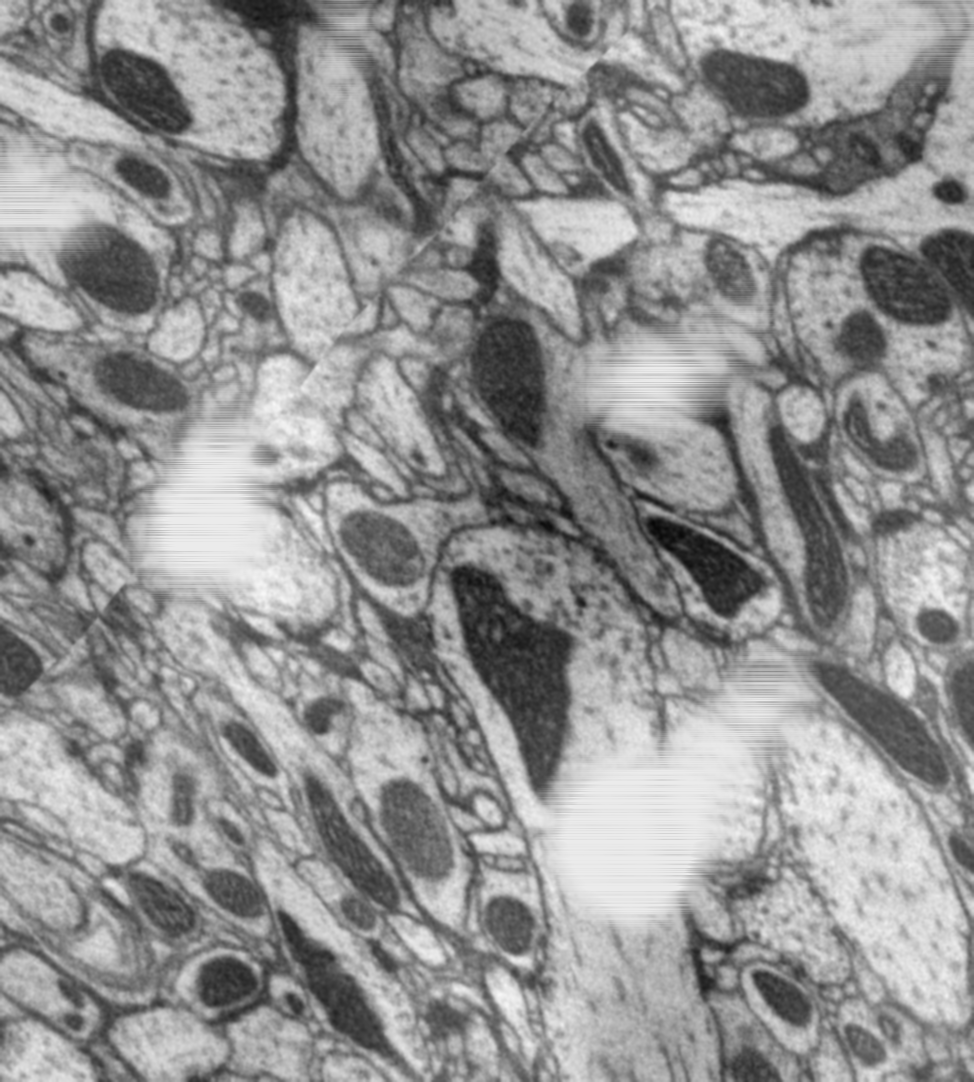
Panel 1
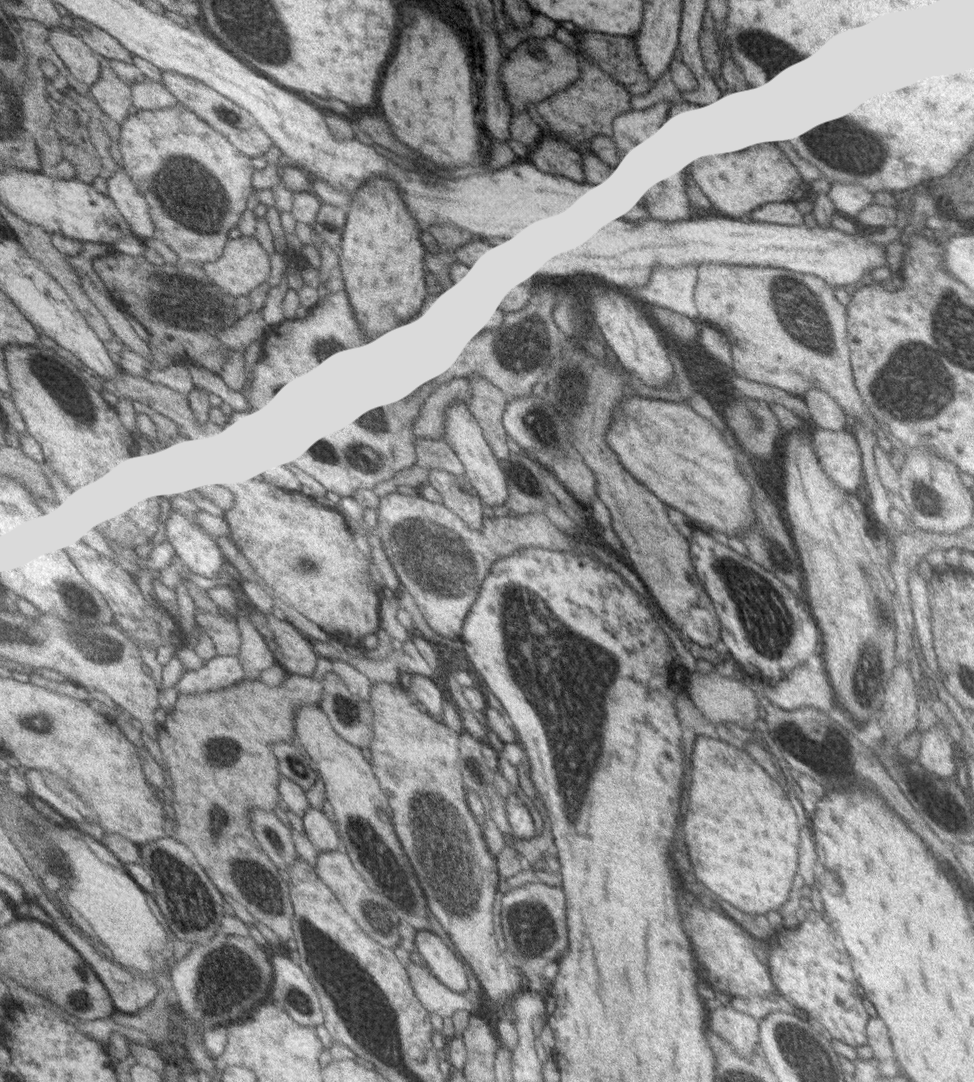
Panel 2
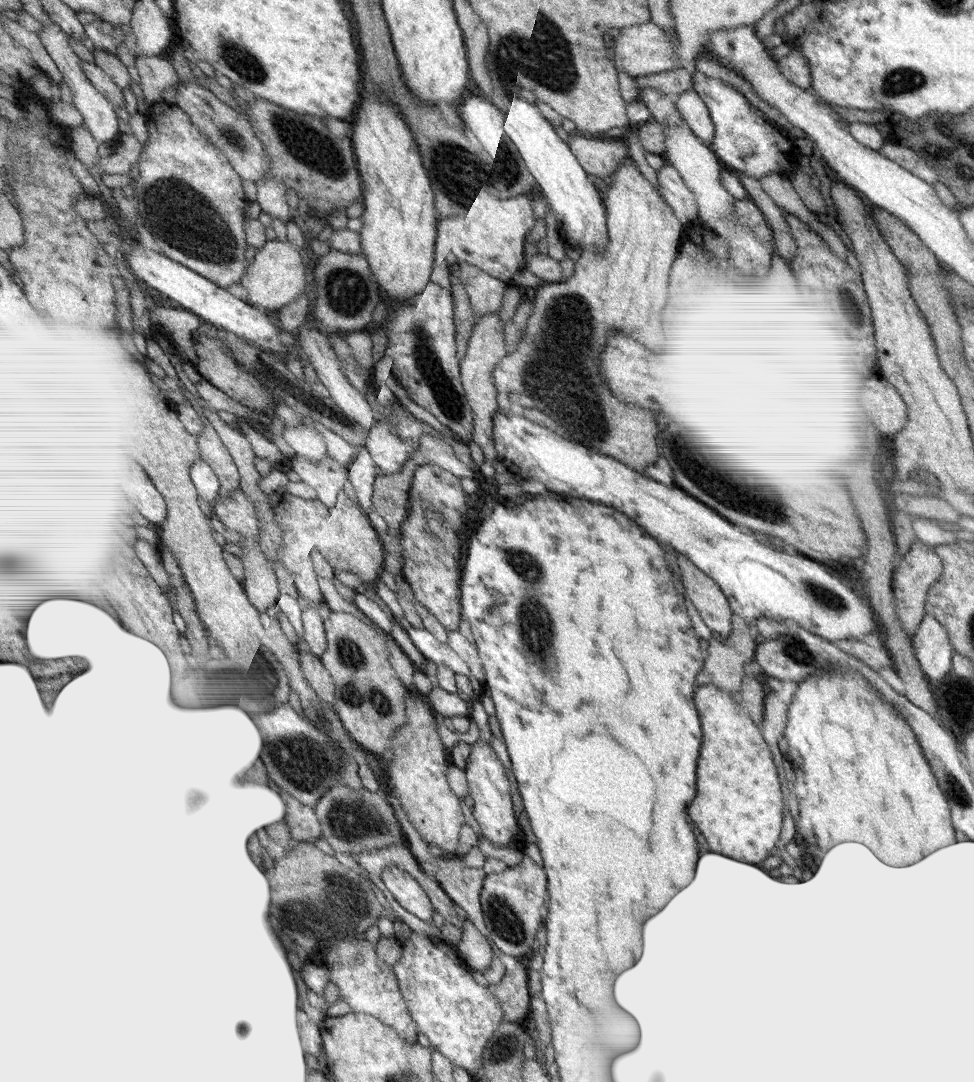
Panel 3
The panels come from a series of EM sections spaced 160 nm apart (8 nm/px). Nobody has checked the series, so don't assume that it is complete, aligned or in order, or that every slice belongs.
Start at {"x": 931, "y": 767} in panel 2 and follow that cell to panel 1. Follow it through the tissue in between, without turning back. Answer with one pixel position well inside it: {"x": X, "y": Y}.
{"x": 899, "y": 668}

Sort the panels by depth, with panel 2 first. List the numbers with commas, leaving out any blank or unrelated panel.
2, 1, 3

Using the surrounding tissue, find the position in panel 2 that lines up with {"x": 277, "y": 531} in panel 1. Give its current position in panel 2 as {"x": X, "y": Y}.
{"x": 328, "y": 532}

